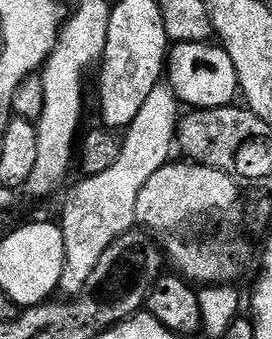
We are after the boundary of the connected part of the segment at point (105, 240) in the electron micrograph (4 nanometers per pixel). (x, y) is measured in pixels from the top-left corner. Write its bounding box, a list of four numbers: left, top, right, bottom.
[58,83,181,298]

